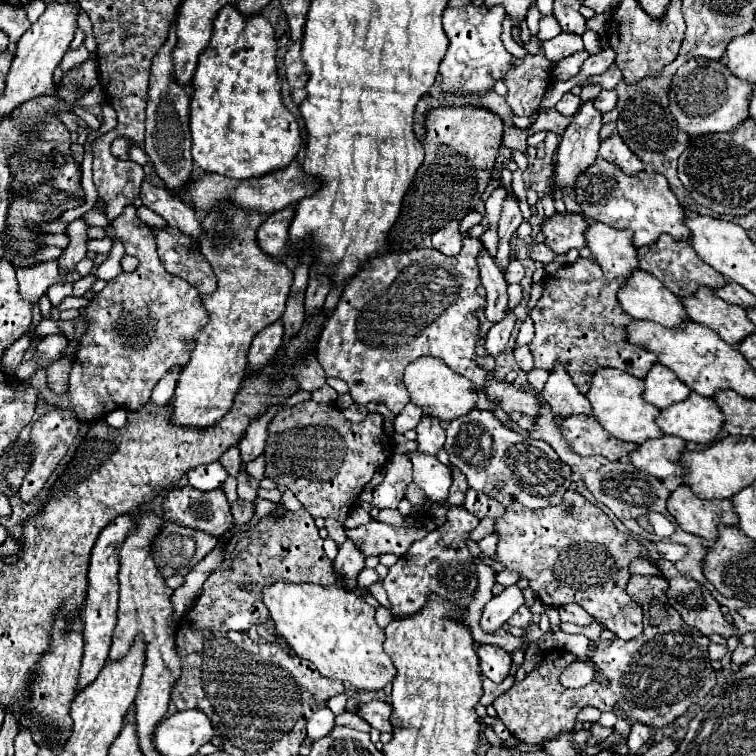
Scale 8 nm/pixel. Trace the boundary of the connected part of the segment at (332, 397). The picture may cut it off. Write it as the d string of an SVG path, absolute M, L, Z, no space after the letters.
M328 384L312 393L313 400L318 403L334 403L338 398L338 393Z

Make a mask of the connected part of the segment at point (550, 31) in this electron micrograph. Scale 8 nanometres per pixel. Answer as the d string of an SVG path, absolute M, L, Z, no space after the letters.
M544 14L540 18L540 32L538 32L538 38L540 40L550 40L554 36L558 36L562 32L558 20L552 16L552 14Z

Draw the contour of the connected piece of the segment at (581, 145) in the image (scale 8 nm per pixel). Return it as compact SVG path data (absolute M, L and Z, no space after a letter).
M594 100L584 102L556 150L556 192L572 188L576 176L598 158L600 128L602 112L596 112Z

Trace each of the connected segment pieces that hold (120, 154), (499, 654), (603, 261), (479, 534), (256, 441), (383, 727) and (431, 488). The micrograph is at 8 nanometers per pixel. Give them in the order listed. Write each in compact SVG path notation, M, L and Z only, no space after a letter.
M116 138L112 142L112 154L120 160L128 160L128 148L130 148L130 142L126 138Z
M478 646L478 658L480 658L480 668L486 678L492 682L502 682L512 668L512 656L504 652L502 648L496 646Z
M594 222L586 228L584 236L596 264L602 268L608 280L628 278L630 272L638 268L636 248L632 246L632 232Z
M482 518L480 524L470 532L470 538L472 538L474 542L478 542L478 540L482 540L484 536L488 536L488 534L492 534L492 532L494 532L494 518Z
M268 408L268 412L264 412L264 416L260 416L260 418L256 416L256 420L252 420L252 424L248 426L248 432L244 434L244 438L238 444L242 464L248 464L264 452L264 446L268 440L268 424L272 422L272 416L276 416L278 410L280 408Z
M372 700L366 704L358 706L358 714L378 732L394 732L394 726L390 722L392 716L392 706L388 702L380 702L380 700Z
M420 452L410 454L414 464L414 482L424 490L428 500L442 502L448 498L452 484L452 472L436 456L426 456Z

